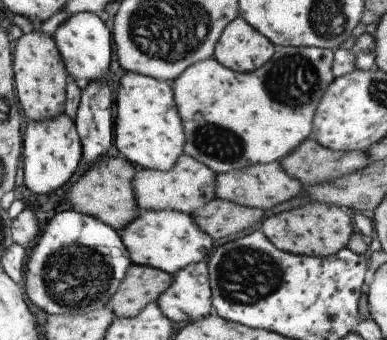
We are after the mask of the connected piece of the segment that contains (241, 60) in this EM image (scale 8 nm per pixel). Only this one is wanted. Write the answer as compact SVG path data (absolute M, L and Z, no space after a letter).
M241 17L223 27L214 46L215 60L236 73L261 68L274 53L275 45L251 28Z

